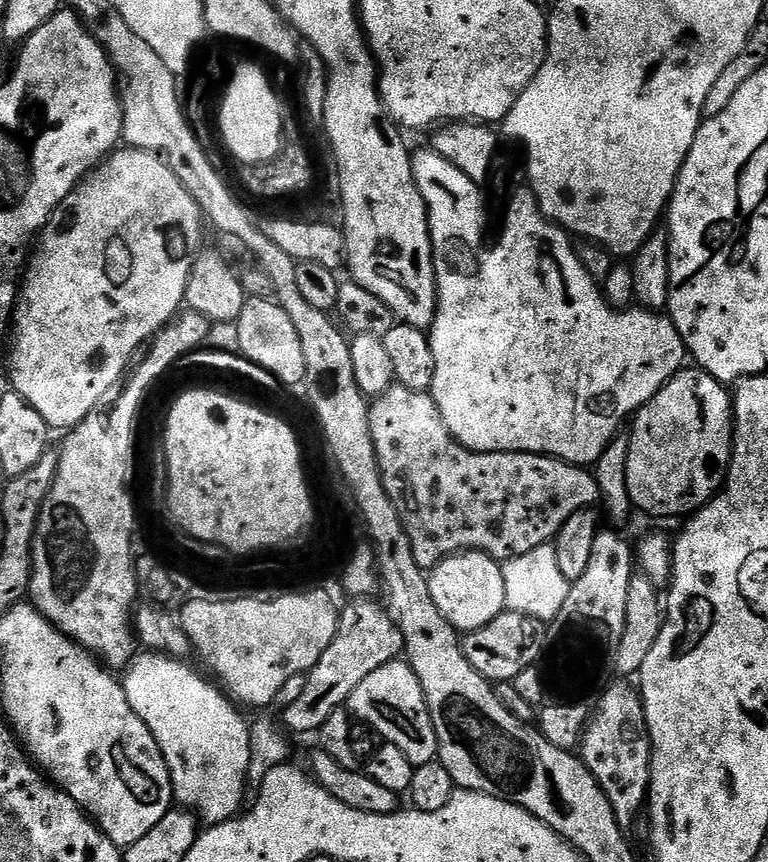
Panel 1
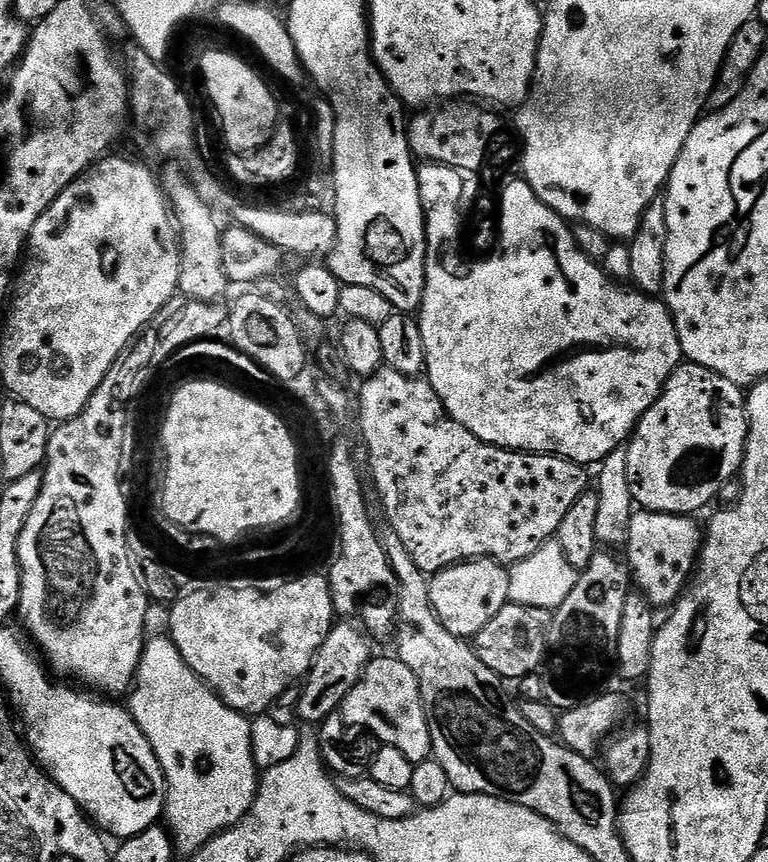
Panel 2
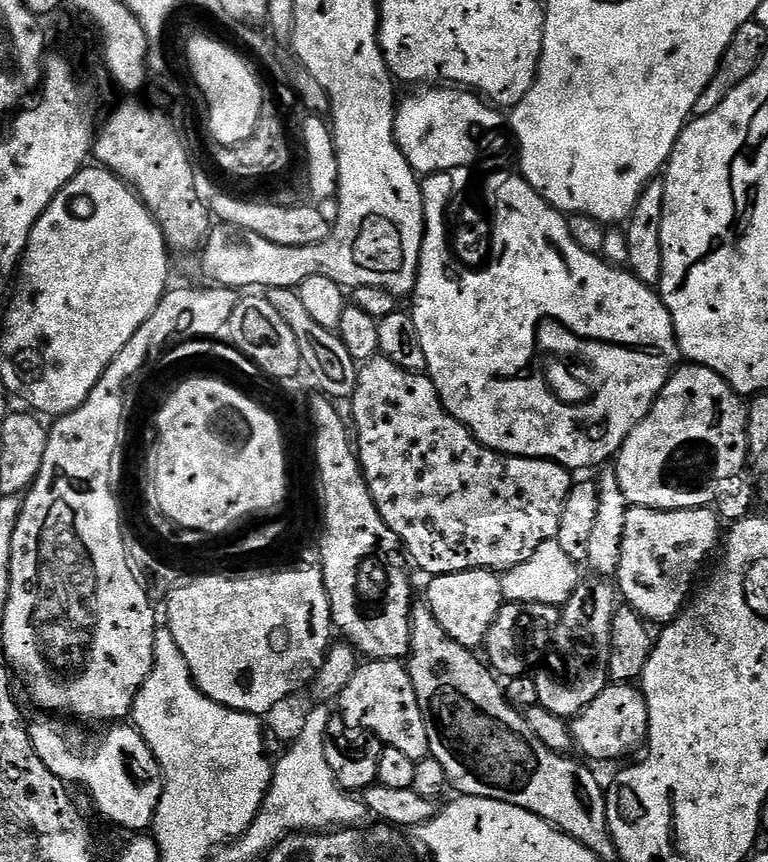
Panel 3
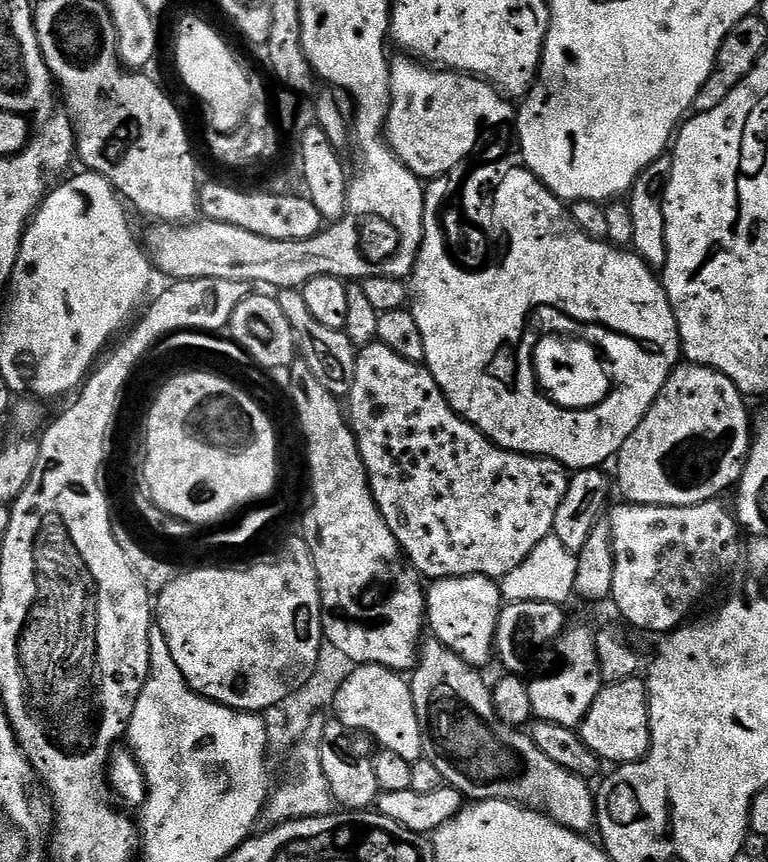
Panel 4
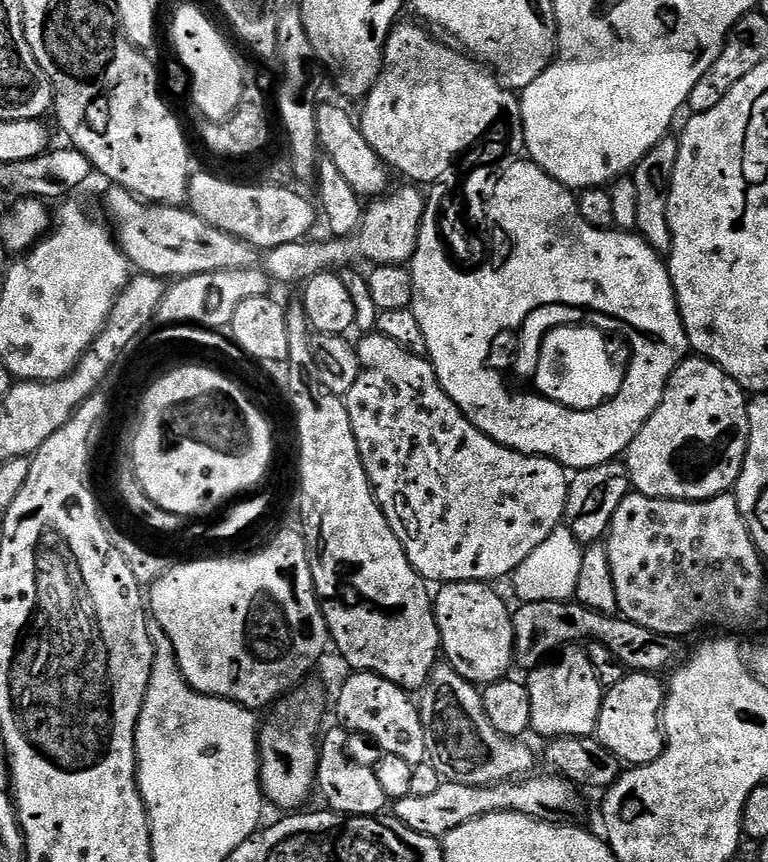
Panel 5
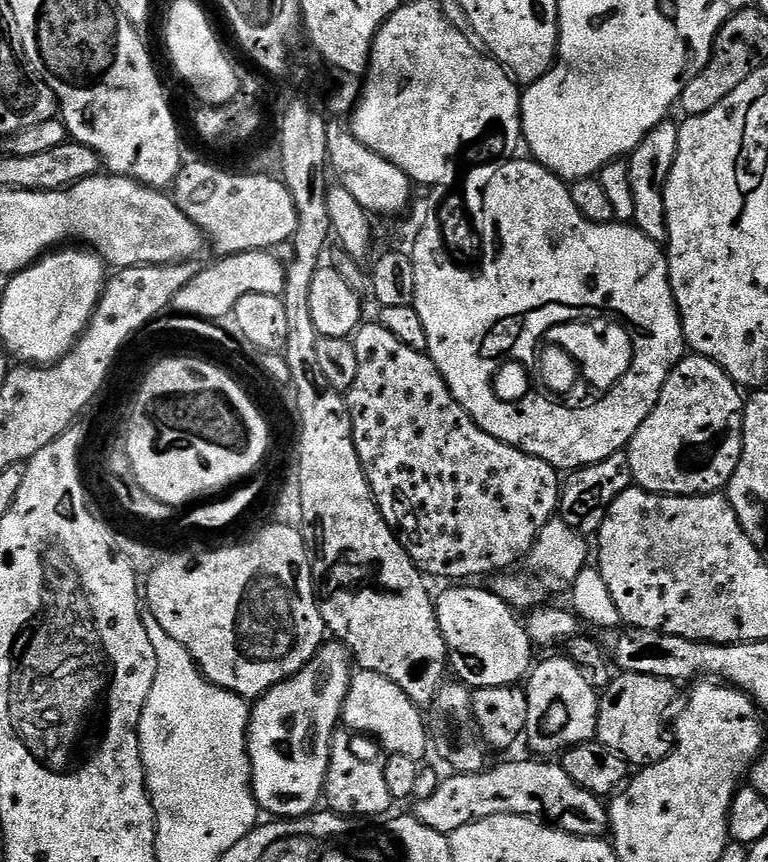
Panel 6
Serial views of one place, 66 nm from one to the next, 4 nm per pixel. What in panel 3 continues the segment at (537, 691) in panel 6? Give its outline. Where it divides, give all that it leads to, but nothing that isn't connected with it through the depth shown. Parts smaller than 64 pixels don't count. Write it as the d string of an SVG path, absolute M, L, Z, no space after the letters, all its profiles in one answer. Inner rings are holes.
M604 578L581 579L574 594L560 608L560 621L550 637L556 643L564 664L568 667L568 684L559 684L550 677L539 677L536 680L538 705L550 714L575 718L602 690L610 683L608 663L612 649L610 626L612 617L617 615L617 589ZM609 584L609 585L608 585ZM616 599L616 600L615 600Z

